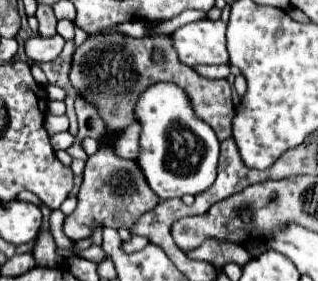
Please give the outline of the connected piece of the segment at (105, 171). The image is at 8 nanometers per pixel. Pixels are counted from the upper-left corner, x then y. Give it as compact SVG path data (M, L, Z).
M102 140L98 146L98 152L88 156L86 168L84 168L84 180L78 192L78 206L76 210L66 216L64 220L64 234L70 240L84 240L94 234L96 228L126 228L130 230L132 224L144 214L156 208L160 198L152 188L148 188L148 182L144 180L144 172L140 172L140 164L136 160L124 160L108 148L108 140Z

